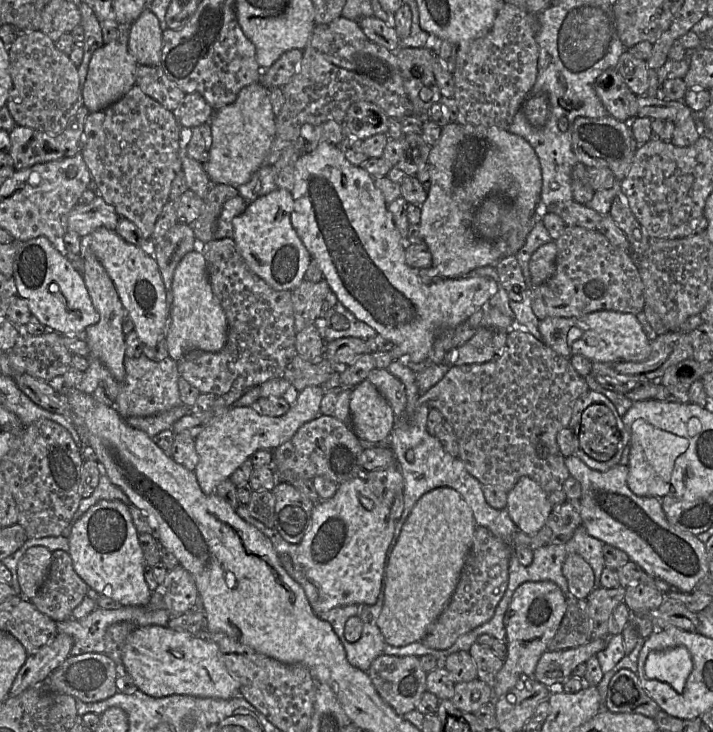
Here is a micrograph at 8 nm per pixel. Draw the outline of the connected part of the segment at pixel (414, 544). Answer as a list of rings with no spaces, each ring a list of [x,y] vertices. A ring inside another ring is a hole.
[[[436,488],[418,500],[384,567],[384,602],[377,626],[387,645],[404,647],[424,639],[457,587],[476,527],[471,508],[452,488]]]

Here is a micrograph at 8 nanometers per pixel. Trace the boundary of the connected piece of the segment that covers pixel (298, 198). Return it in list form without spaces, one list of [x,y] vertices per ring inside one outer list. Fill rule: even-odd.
[[[322,141],[314,150],[299,157],[291,193],[294,199],[292,226],[312,260],[317,262],[323,279],[358,320],[391,341],[401,350],[405,360],[413,364],[424,362],[441,331],[455,329],[476,311],[488,306],[491,297],[488,278],[464,276],[432,284],[421,281],[419,270],[408,266],[405,261],[407,243],[396,228],[384,196],[374,184],[374,178],[361,166],[349,162],[336,144]]]

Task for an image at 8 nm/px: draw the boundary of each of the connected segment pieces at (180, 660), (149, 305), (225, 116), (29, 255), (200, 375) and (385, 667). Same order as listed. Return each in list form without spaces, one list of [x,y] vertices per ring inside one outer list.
[[[137,626],[126,640],[121,671],[133,679],[139,690],[152,697],[179,694],[229,699],[239,695],[240,683],[228,671],[215,642],[167,626]]]
[[[100,227],[85,241],[113,281],[125,314],[131,318],[140,341],[145,346],[155,347],[164,338],[163,328],[167,319],[165,286],[156,259],[141,247],[126,242],[116,230]]]
[[[260,82],[244,87],[232,104],[215,110],[209,121],[211,146],[209,161],[203,165],[214,184],[235,187],[248,182],[262,166],[273,140],[277,137],[269,90]]]
[[[39,236],[17,243],[12,277],[18,296],[48,331],[60,335],[78,334],[98,323],[99,314],[92,304],[82,274],[73,268],[65,251],[58,250],[47,237]]]
[[[233,238],[213,239],[200,244],[198,250],[205,258],[212,291],[227,318],[228,335],[225,346],[218,352],[205,352],[199,349],[187,352],[177,362],[179,375],[200,393],[211,393],[218,397],[229,391],[247,391],[270,379],[282,377],[285,368],[297,355],[292,291],[275,290],[256,276],[240,255]]]
[[[382,654],[372,662],[367,673],[382,699],[400,716],[415,710],[427,691],[427,673],[417,656]]]

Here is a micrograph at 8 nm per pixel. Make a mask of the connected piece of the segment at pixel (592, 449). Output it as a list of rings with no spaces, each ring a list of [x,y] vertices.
[[[591,404],[582,413],[579,442],[582,450],[597,461],[607,461],[616,453],[622,433],[604,404]]]

